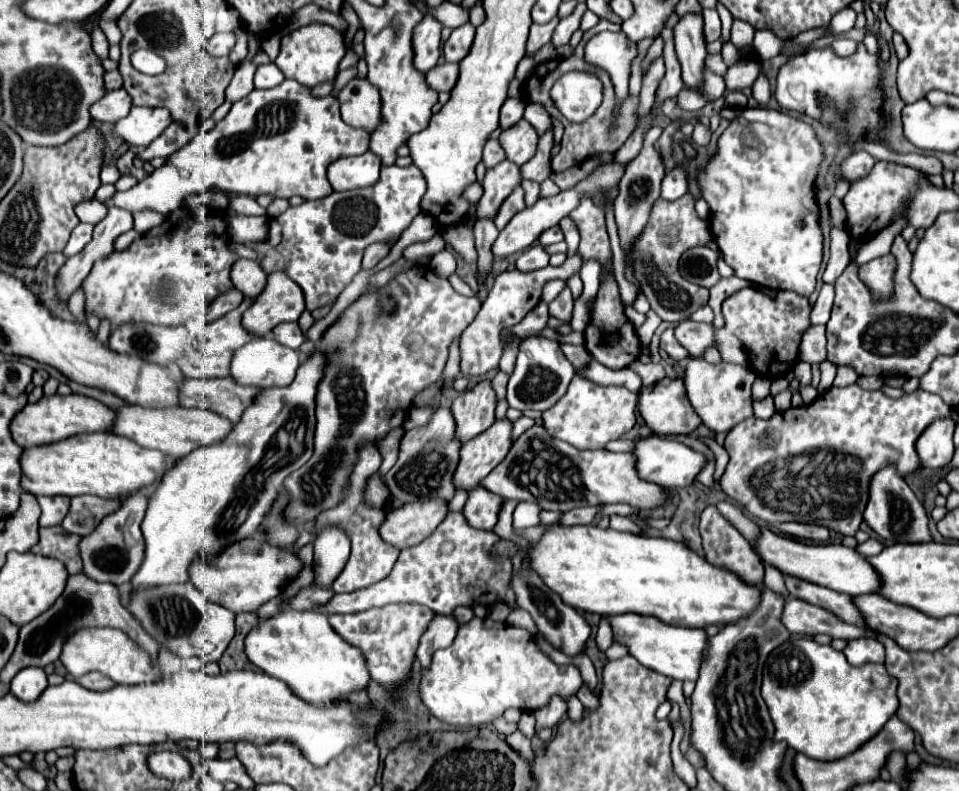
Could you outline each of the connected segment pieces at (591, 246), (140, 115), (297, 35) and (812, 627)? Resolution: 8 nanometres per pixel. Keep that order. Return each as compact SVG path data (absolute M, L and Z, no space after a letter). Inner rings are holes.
M588 196L580 198L580 204L576 210L572 210L570 218L576 222L580 230L580 248L578 252L586 258L598 258L602 264L606 264L612 256L610 252L610 240L604 224L604 212L598 210Z
M132 106L130 114L120 118L112 132L114 136L122 138L130 146L146 148L152 140L156 140L166 126L172 124L170 112L166 108L146 108L146 106Z
M308 24L292 30L282 38L280 54L276 58L276 66L284 72L286 78L294 78L304 86L316 86L326 80L334 80L338 74L338 62L346 54L344 34L336 32L328 24Z
M798 598L786 600L782 622L790 632L800 632L806 636L828 634L830 638L842 638L842 640L870 636L870 632L864 632L858 626L844 624L844 620L840 620L836 614L826 612L820 606L812 606Z

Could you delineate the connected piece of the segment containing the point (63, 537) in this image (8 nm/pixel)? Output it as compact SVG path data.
M62 526L40 528L40 540L36 546L32 546L30 552L56 558L66 566L68 574L78 574L78 572L82 572L78 542L80 542L80 536L64 532Z

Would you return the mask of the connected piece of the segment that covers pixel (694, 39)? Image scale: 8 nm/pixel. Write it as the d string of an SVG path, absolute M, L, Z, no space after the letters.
M684 14L674 32L674 50L682 66L682 80L685 87L702 85L704 58L706 58L706 40L702 28L702 14Z

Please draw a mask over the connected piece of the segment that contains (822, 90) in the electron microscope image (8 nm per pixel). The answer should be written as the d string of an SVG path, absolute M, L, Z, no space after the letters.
M858 44L856 52L846 58L836 56L828 46L812 46L790 58L780 68L774 96L784 110L800 112L818 118L824 124L832 124L838 132L848 132L852 142L856 142L866 130L876 128L882 122L878 114L882 92L878 90L880 76L876 62L878 58L868 54L864 44Z

